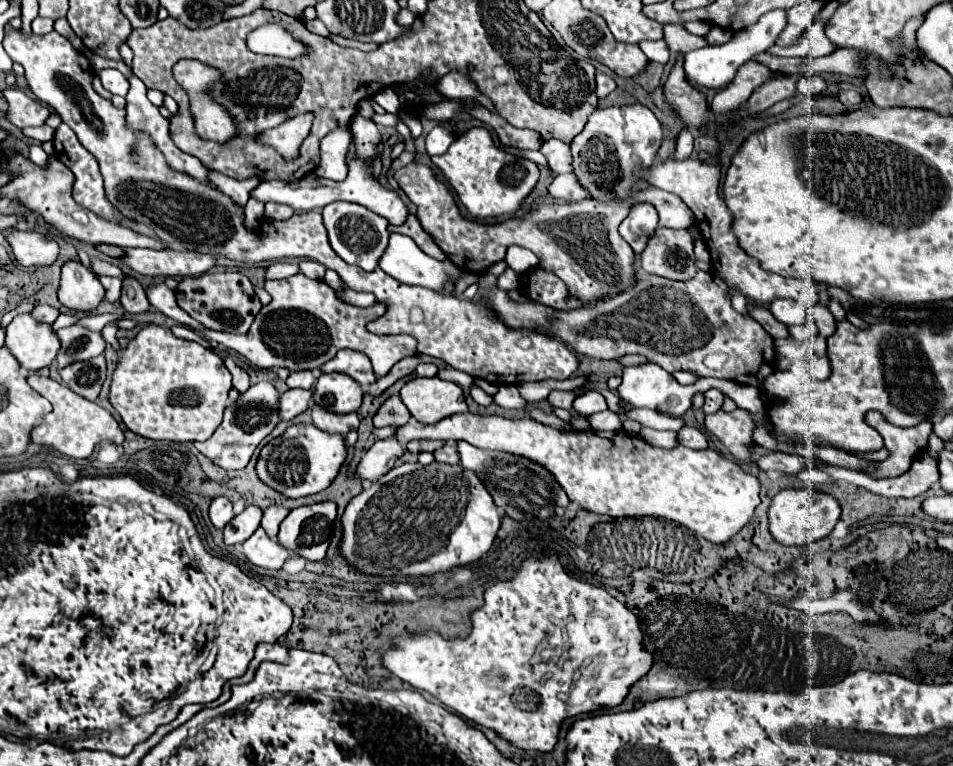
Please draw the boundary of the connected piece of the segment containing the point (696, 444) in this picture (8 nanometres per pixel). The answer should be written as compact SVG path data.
M684 426L684 428L678 430L678 444L686 446L686 448L692 448L692 450L708 448L706 436L698 428L688 428L688 426Z

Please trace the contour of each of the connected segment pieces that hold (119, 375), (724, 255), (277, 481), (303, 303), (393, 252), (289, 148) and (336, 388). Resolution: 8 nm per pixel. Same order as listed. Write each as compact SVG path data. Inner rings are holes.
M148 324L128 342L116 362L110 404L140 436L172 442L208 440L222 422L230 388L232 374L218 354L198 342L176 338L164 326Z
M698 158L690 160L666 160L662 164L654 164L648 170L640 172L642 180L648 180L650 184L672 192L684 200L684 204L694 212L696 228L700 230L712 258L712 272L726 282L730 290L738 290L738 294L746 296L750 302L758 306L770 306L778 298L792 298L800 306L810 308L818 302L818 290L812 280L800 280L800 278L786 278L778 276L774 272L764 272L760 264L750 258L740 246L736 236L732 234L732 218L728 208L724 206L724 200L718 194L720 184L720 166L718 164L706 164Z
M294 424L282 436L270 440L258 456L256 474L258 478L284 494L286 498L302 498L308 494L322 492L330 486L346 458L344 438L336 434L324 434L314 424Z
M294 274L284 280L266 280L264 290L272 296L270 304L262 306L262 310L256 314L250 330L244 336L228 334L228 332L216 332L200 326L200 322L194 322L176 302L174 292L166 284L152 286L146 296L150 304L172 318L174 322L198 330L206 340L218 342L240 356L244 356L252 366L258 368L288 368L288 370L316 370L322 364L326 364L332 356L336 356L342 348L352 348L362 354L366 354L372 362L374 374L386 376L390 368L406 358L416 354L416 340L408 334L396 334L396 336L376 336L366 330L366 324L380 318L384 314L382 304L374 304L370 308L358 308L352 306L336 296L336 292L324 282L324 280L310 280L302 274Z
M390 234L390 240L388 240L388 248L384 250L384 254L382 254L382 258L380 258L380 268L388 274L388 276L392 276L392 278L396 278L398 282L402 282L402 284L412 284L412 286L422 286L422 288L430 288L430 290L444 290L444 286L448 284L448 282L458 282L460 280L460 276L462 276L462 270L458 268L458 266L454 266L452 264L452 260L450 258L446 258L446 260L436 260L436 258L430 258L430 256L426 256L418 246L416 246L416 242L412 240L412 238L408 238L408 236L404 236L404 234Z
M304 112L300 116L282 122L272 130L264 130L256 134L256 140L266 146L272 146L284 160L290 162L300 156L300 146L310 134L312 122L314 122L314 112Z
M322 374L312 392L312 404L322 406L332 414L356 412L362 404L362 388L346 374Z

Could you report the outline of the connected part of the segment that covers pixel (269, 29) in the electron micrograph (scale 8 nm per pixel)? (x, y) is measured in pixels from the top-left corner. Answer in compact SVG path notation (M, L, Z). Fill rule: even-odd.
M266 24L248 36L248 48L256 54L270 54L282 58L296 58L306 52L304 44L294 40L282 26Z

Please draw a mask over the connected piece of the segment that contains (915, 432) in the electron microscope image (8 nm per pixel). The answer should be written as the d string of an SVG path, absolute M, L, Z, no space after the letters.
M871 410L866 414L866 423L878 430L884 438L884 446L890 450L890 458L880 462L876 468L868 468L868 474L878 476L900 476L904 474L918 452L926 450L928 438L932 434L932 422L920 422L912 428L898 428L884 420L879 411Z

